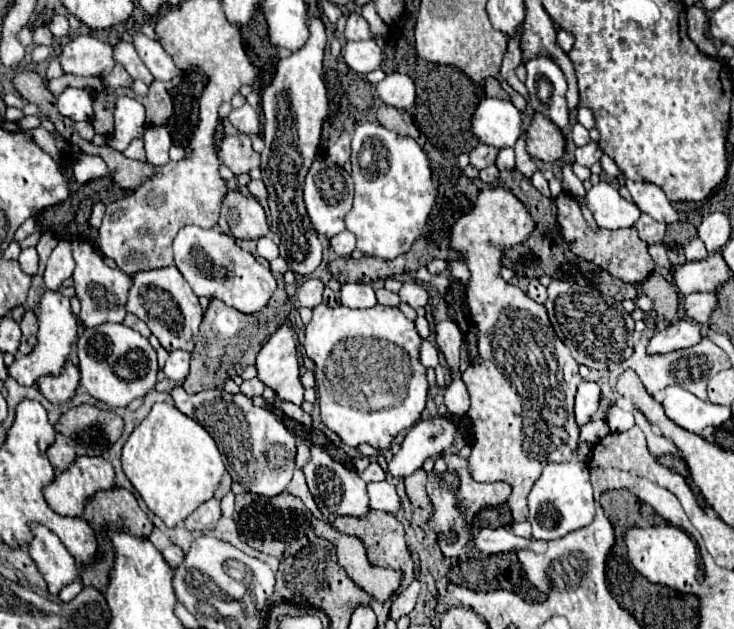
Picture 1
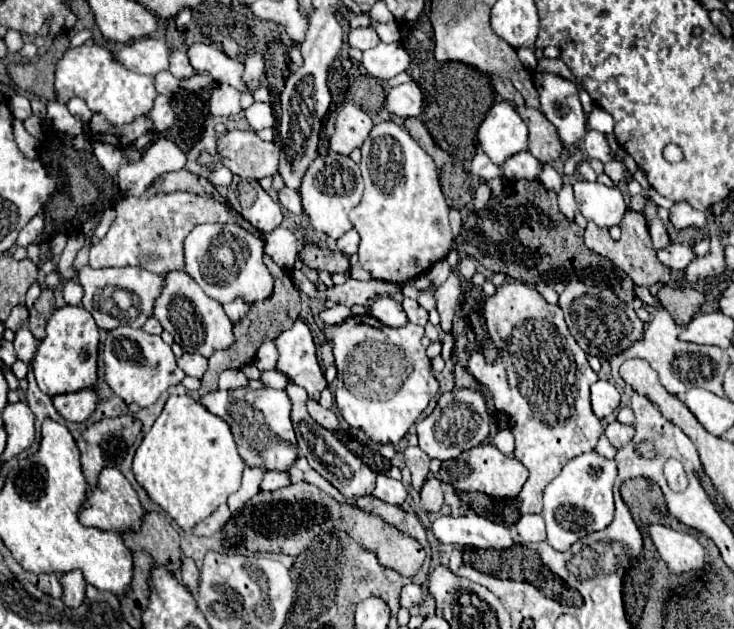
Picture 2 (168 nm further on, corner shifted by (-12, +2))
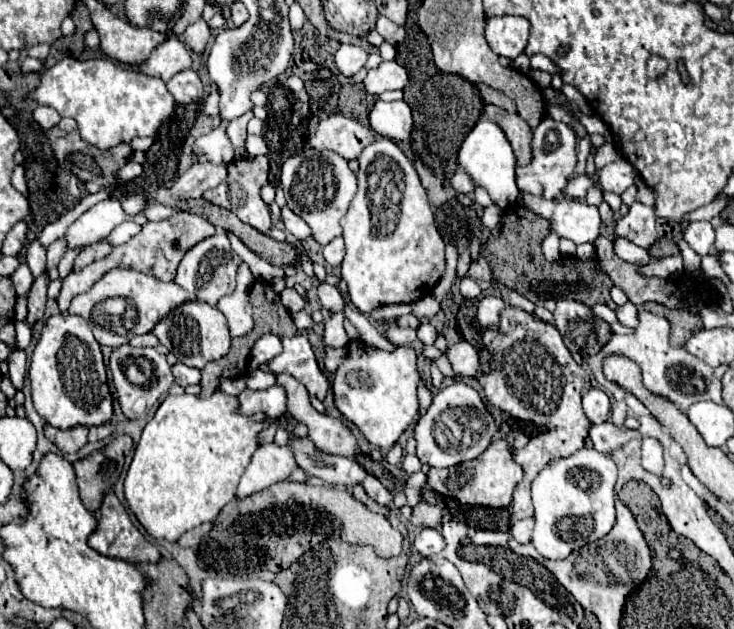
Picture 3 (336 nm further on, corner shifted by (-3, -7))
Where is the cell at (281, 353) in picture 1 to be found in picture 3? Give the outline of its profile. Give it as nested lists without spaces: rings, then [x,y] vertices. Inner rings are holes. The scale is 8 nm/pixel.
[[[305,335],[283,337],[281,343],[283,343],[283,351],[269,361],[269,371],[275,375],[279,373],[293,375],[299,383],[307,387],[309,395],[323,401],[329,389],[329,381],[323,375],[321,367],[317,365],[317,359],[313,355],[307,337]]]

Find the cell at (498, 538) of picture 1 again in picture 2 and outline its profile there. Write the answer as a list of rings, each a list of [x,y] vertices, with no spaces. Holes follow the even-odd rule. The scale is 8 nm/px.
[[[474,512],[466,516],[438,516],[432,522],[432,534],[442,544],[460,544],[470,548],[510,548],[510,530],[502,524],[486,520]]]

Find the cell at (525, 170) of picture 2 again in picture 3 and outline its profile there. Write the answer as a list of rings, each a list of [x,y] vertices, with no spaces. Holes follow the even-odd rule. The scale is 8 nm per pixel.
[[[543,117],[543,121],[533,129],[533,161],[527,167],[517,167],[516,184],[523,193],[541,195],[545,199],[555,199],[567,185],[569,175],[575,171],[577,163],[577,137],[575,131],[563,123],[555,121],[553,117]]]

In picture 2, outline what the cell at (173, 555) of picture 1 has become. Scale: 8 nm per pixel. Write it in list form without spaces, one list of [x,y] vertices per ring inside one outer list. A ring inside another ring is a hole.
[[[184,558],[184,560],[182,560],[182,568],[178,570],[178,576],[176,576],[176,578],[178,578],[180,584],[184,584],[192,594],[196,594],[196,588],[198,588],[198,584],[200,584],[200,578],[198,578],[198,568],[196,568],[194,560]]]

